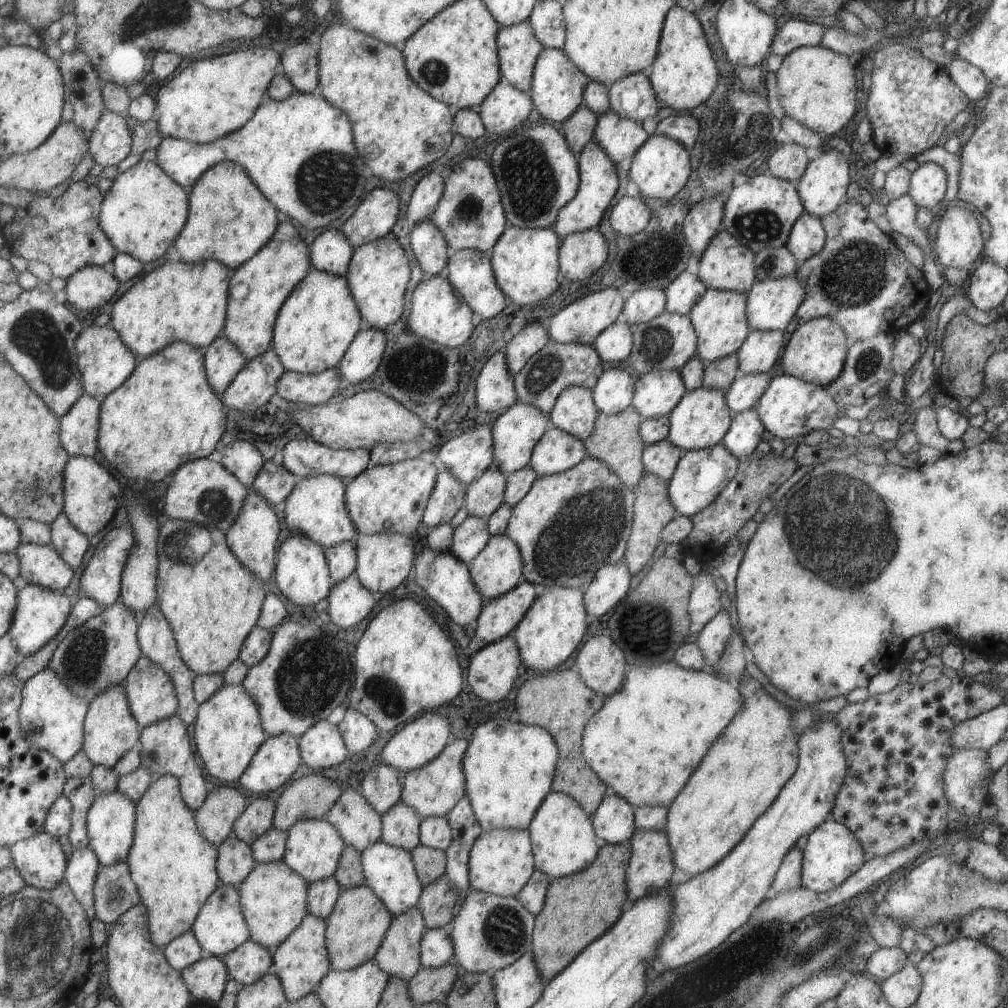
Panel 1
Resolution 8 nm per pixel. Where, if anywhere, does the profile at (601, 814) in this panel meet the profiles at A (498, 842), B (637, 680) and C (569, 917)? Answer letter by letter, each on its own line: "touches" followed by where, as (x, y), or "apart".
A: apart
B: touches (622, 797)
C: touches (609, 843)

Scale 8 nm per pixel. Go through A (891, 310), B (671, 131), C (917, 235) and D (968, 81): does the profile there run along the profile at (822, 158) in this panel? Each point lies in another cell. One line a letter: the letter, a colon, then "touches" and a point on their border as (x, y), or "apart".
A: touches (832, 210)
B: apart
C: apart
D: apart

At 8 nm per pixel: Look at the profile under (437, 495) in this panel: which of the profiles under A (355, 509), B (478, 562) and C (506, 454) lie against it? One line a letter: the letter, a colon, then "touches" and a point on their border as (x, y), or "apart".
A: touches (429, 495)
B: apart
C: apart

